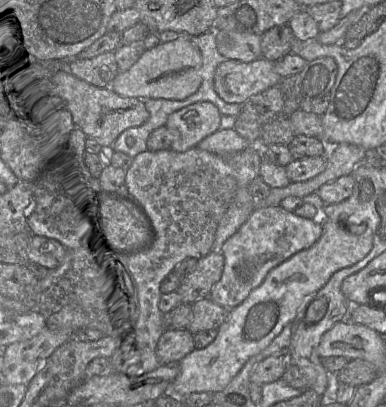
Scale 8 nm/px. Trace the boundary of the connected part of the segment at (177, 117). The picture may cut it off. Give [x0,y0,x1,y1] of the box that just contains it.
[165,102,221,152]

